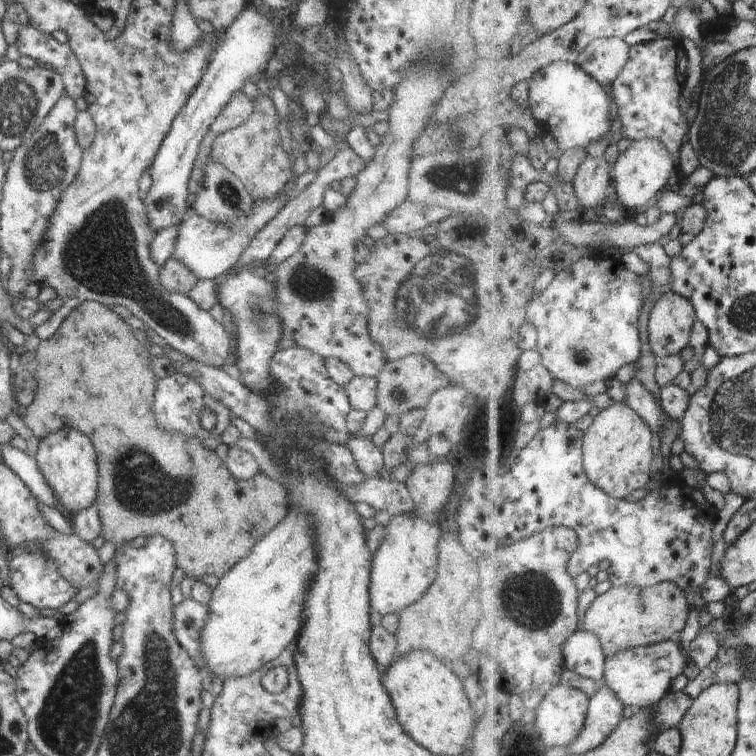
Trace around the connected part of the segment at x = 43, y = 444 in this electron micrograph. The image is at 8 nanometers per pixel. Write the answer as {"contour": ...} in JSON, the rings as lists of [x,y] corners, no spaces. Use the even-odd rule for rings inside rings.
{"contour":[[[70,426],[56,428],[40,439],[34,458],[66,514],[72,516],[95,502],[99,479],[97,454],[85,434]]]}

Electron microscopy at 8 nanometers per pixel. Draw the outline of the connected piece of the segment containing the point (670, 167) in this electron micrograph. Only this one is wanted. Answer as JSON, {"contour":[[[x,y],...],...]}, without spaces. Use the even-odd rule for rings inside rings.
{"contour":[[[646,137],[633,141],[632,146],[617,158],[614,180],[618,201],[628,208],[630,214],[633,210],[646,210],[662,198],[672,178],[676,157],[661,140]]]}

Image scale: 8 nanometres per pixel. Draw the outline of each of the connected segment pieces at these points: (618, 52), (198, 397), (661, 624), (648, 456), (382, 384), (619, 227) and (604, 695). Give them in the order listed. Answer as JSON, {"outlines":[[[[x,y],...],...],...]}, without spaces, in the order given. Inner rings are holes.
{"outlines":[[[[610,37],[594,40],[582,52],[578,64],[586,69],[600,84],[612,87],[613,82],[627,67],[632,47],[626,39]]],[[[177,372],[165,379],[157,380],[153,398],[153,411],[158,424],[164,432],[177,432],[187,437],[205,439],[211,432],[200,425],[199,414],[202,408],[210,408],[216,414],[217,422],[212,430],[218,436],[221,436],[223,430],[231,423],[229,417],[231,410],[227,406],[211,397],[202,388],[201,384],[198,384],[194,379],[185,374]]],[[[663,582],[653,587],[613,587],[596,598],[588,609],[584,629],[600,637],[607,657],[633,649],[678,638],[689,623],[692,606],[686,591],[673,582]]],[[[618,402],[602,410],[585,432],[585,467],[590,480],[610,496],[619,499],[628,498],[638,488],[646,488],[650,480],[654,480],[652,432],[645,418],[627,402]]],[[[408,355],[387,361],[379,372],[377,406],[388,414],[402,416],[414,409],[424,409],[433,392],[452,382],[438,367],[422,355]]],[[[550,185],[550,192],[546,196],[546,200],[541,202],[542,206],[546,208],[548,215],[556,217],[556,223],[554,226],[554,231],[558,233],[558,237],[562,237],[565,242],[572,243],[577,247],[589,246],[589,245],[614,245],[620,247],[624,251],[634,251],[637,247],[641,247],[645,244],[658,243],[664,234],[670,234],[674,230],[674,226],[678,224],[678,218],[674,213],[662,214],[659,221],[656,221],[653,225],[649,227],[641,226],[636,224],[630,219],[624,219],[622,221],[603,224],[600,221],[595,221],[589,216],[581,219],[580,217],[570,217],[562,215],[559,210],[559,202],[555,196],[555,190]]],[[[603,683],[603,687],[589,704],[589,715],[582,735],[578,735],[567,746],[569,754],[586,754],[603,745],[625,718],[624,708],[626,705],[614,689],[608,683]]]]}

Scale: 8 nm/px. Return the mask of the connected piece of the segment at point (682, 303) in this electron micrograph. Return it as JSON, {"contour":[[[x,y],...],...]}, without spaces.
{"contour":[[[672,292],[658,298],[649,323],[650,344],[657,358],[668,359],[669,356],[680,355],[686,346],[691,346],[697,319],[697,308],[688,297]]]}

